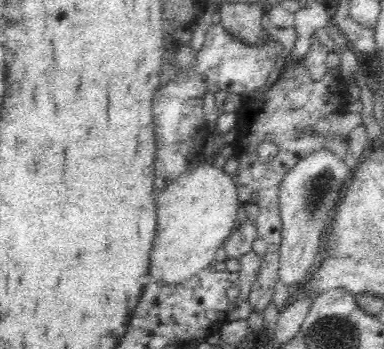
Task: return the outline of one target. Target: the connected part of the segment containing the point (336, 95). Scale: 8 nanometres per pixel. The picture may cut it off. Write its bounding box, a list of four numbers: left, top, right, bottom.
[233,59,348,315]

